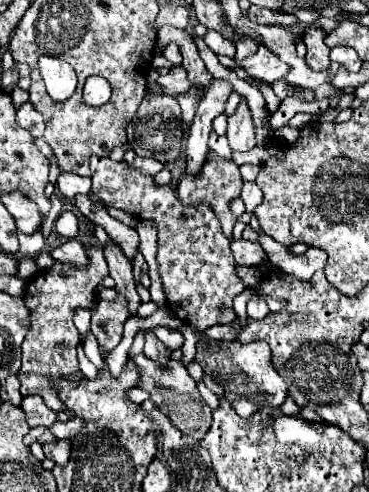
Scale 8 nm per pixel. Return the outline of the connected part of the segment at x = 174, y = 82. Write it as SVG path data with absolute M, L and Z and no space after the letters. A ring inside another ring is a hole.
M173 67L167 75L159 77L157 83L161 87L161 95L171 95L171 97L179 97L189 89L187 73L183 67Z

